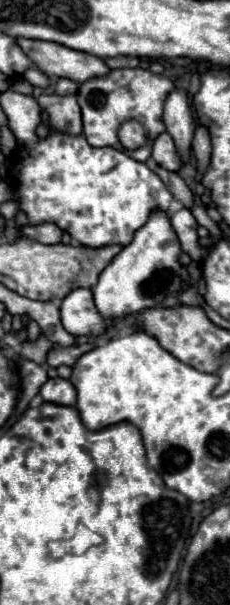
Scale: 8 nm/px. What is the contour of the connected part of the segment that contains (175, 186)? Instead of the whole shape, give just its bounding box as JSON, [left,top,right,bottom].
[150,162,192,208]

